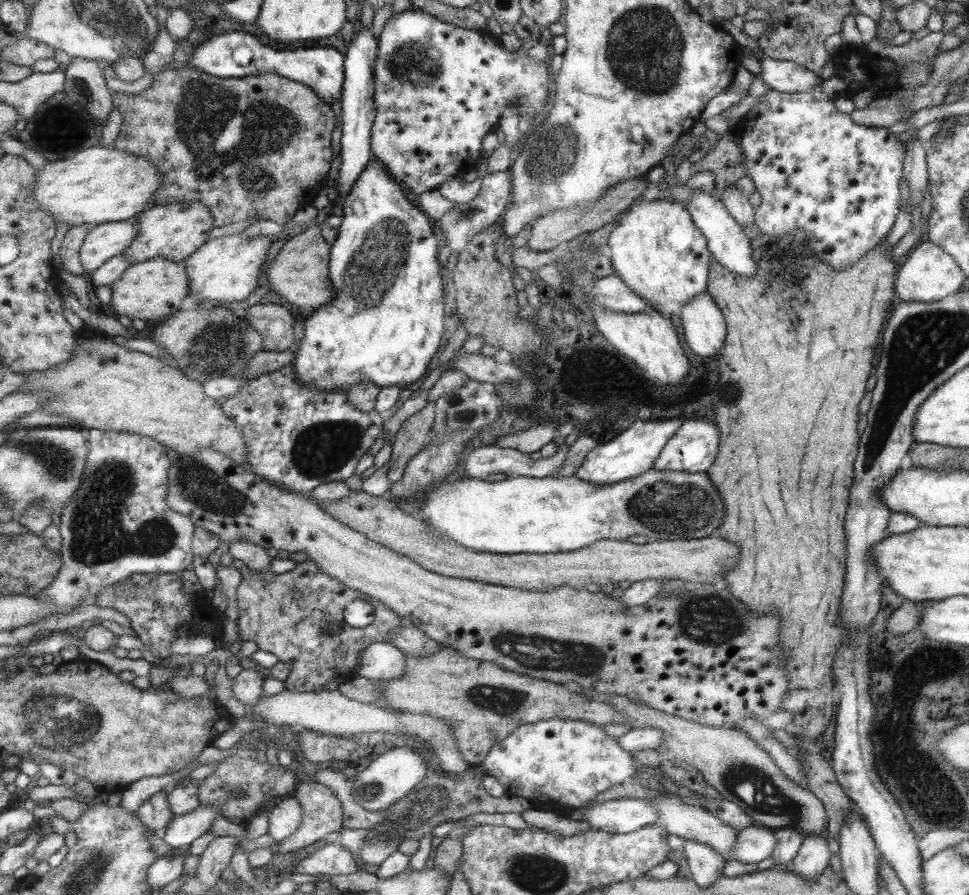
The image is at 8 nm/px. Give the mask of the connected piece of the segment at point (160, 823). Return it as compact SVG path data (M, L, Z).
M159 790L159 792L151 794L137 808L135 814L136 820L139 820L139 823L147 827L148 830L153 830L156 833L163 831L168 826L168 822L173 818L169 802L167 802L167 791Z

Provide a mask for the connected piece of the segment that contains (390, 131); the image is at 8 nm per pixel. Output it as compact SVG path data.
M405 10L400 14L392 14L388 19L377 39L377 50L375 60L373 60L373 107L375 107L375 118L371 126L370 150L371 154L379 161L385 163L385 168L389 173L393 174L393 178L399 182L403 182L413 194L421 194L435 190L441 182L449 180L453 175L463 176L465 172L475 168L475 160L479 158L479 148L481 148L481 138L493 130L493 126L499 122L501 113L507 107L517 108L519 116L536 118L541 112L541 106L545 104L547 96L549 96L549 82L547 82L547 70L545 65L547 61L533 62L531 58L527 58L527 49L517 49L517 52L507 52L499 46L499 42L495 40L495 36L491 36L484 29L467 30L467 28L459 28L447 22L441 22L427 12L421 10Z

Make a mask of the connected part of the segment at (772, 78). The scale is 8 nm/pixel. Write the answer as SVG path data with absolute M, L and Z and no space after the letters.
M765 55L759 60L761 78L775 92L803 92L820 84L821 80L807 65L788 60L775 60Z

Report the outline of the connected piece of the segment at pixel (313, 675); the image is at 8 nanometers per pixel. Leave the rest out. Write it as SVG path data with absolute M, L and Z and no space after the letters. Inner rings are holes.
M315 562L295 563L293 570L277 575L245 566L238 571L241 583L236 587L235 600L239 638L241 641L255 642L259 650L272 654L278 662L289 664L291 671L282 682L283 688L288 691L323 691L323 684L331 680L329 662L337 678L349 674L365 648L373 642L387 642L392 630L407 625L383 602L345 586L339 579L321 571ZM295 591L301 593L299 600L293 598ZM352 600L364 600L372 606L374 620L365 629L352 628L344 622L344 606ZM322 624L336 624L340 630L333 637L325 636L320 630Z

